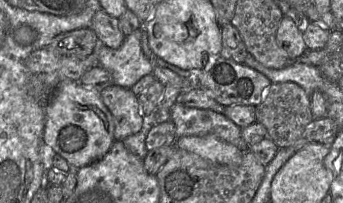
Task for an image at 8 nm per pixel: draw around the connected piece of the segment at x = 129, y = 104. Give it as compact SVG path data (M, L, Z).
M112 85L100 94L113 117L115 141L123 141L141 130L143 117L140 115L138 97L130 89Z

